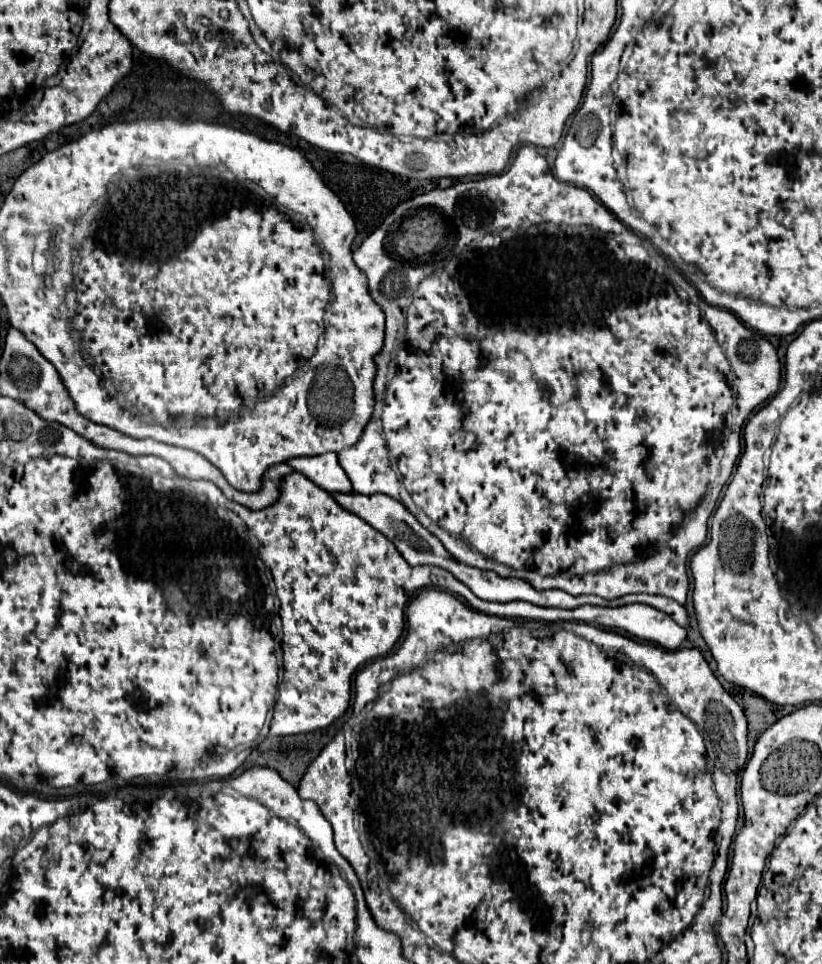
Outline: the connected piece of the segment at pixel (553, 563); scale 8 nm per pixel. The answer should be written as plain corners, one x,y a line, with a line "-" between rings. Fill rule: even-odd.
523,145
515,153
515,159
509,165
509,169
499,175
489,175
489,177
473,179
473,181
459,181
447,189
433,189
429,193
423,193
419,197
413,197
397,205
385,217
385,221
353,253
353,261
365,273
369,293
375,299
375,303
379,303
379,307
383,309
387,317
387,325
385,325
385,345
381,353
375,355
375,365
377,365
377,375
375,375
375,385
373,385
375,409
373,409
371,421
367,423
365,433
361,435
359,443
353,447
347,447
345,451
339,451
337,457
339,457
339,465
345,469
345,473
351,479
353,491
365,493
365,495
385,493
397,499
413,515
417,515
417,519
425,525
425,529
433,533
457,561
465,565
479,567
483,571
495,571
499,577
525,579
537,591
563,589
571,595
591,593
603,599
617,599
629,593
651,593
651,595
665,595
685,605
687,589
689,589
689,579
687,579
687,569
685,569
687,555
699,549
707,537
707,519
711,517
717,497
723,485
727,483
733,471
733,465
741,453
739,441
741,441
743,423
761,403
773,397
775,391
779,389
781,363
779,363
775,347
763,335
759,335
757,331
751,331
731,311
705,303
703,297
697,293
697,289
691,283
687,283
681,277
681,273
673,265
669,265
669,261
651,243
649,243
649,249
639,247
639,245
619,243
617,241
619,229
621,229
621,237
623,235
633,237
633,233
621,221
617,221
617,217
599,199
595,201
587,189
567,185
555,179
549,171
545,157
541,157
533,145
-
409,207
433,207
433,211
441,211
441,215
447,217
447,227
449,223
455,225
451,237
457,237
457,249
461,249
461,245
465,243
471,243
471,239
475,239
479,233
497,233
501,229
519,229
519,231
499,233
501,243
497,245
495,257
471,257
469,261
465,259
465,251
463,251
461,255
457,255
457,259
453,259
453,263
449,263
449,267
441,267
441,271
437,269
433,271
433,267
411,267
413,263
401,263
401,259
393,259
393,255
385,251
385,231
389,231
389,227
393,227
393,219
397,219
397,215
405,215
-
535,271
537,271
537,277
543,277
541,281
561,279
559,283
553,281
553,285
561,287
561,291
523,289
523,285
531,283
531,277
535,277
533,275
-
395,343
397,343
397,367
395,367
393,379
389,379
389,391
385,391
387,363
393,359
-
729,419
731,419
731,433
725,431
-
713,451
717,451
721,459
717,459
717,479
713,479
713,487
711,487
-
511,527
519,527
517,531
521,533
519,537
523,539
519,541
511,539
513,537

